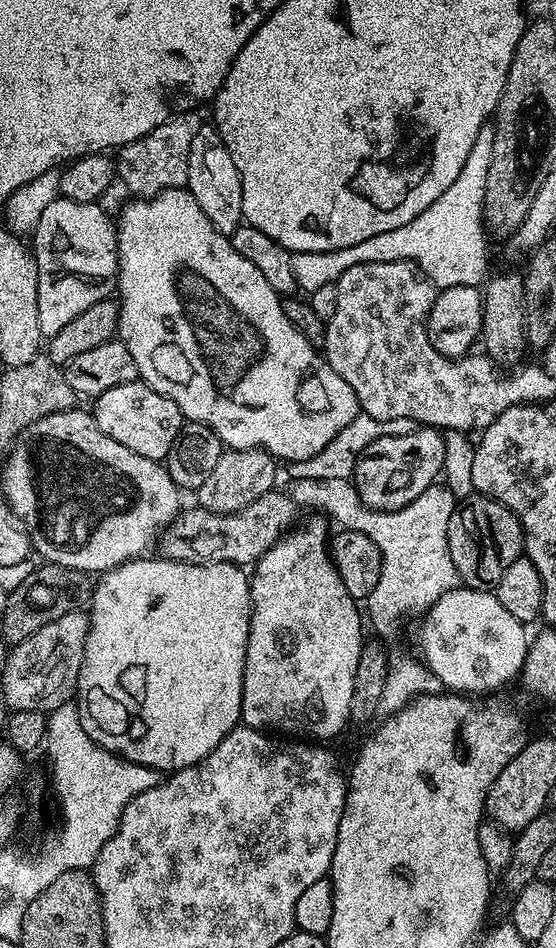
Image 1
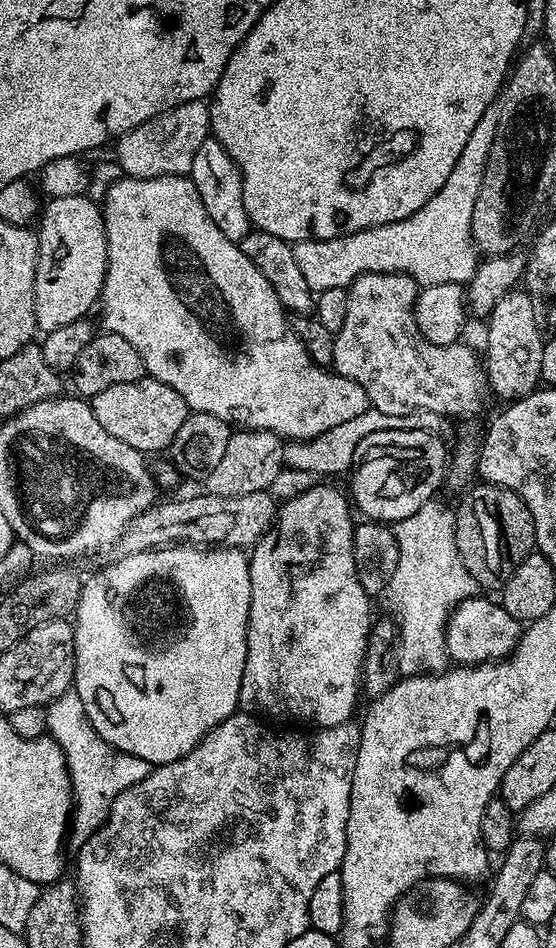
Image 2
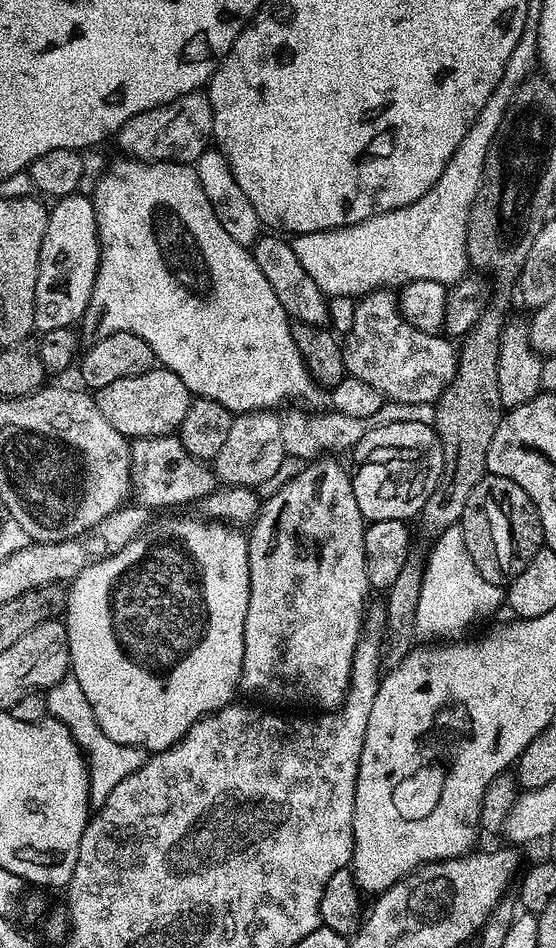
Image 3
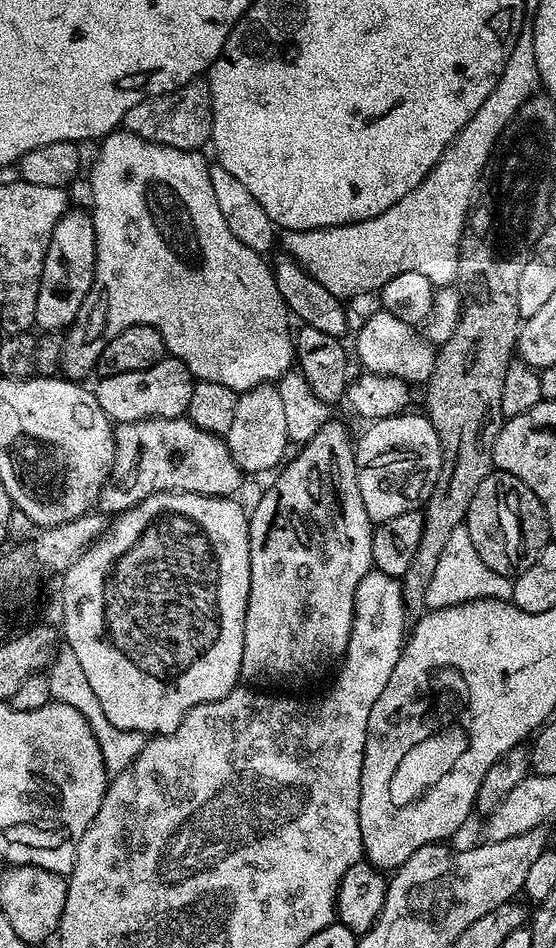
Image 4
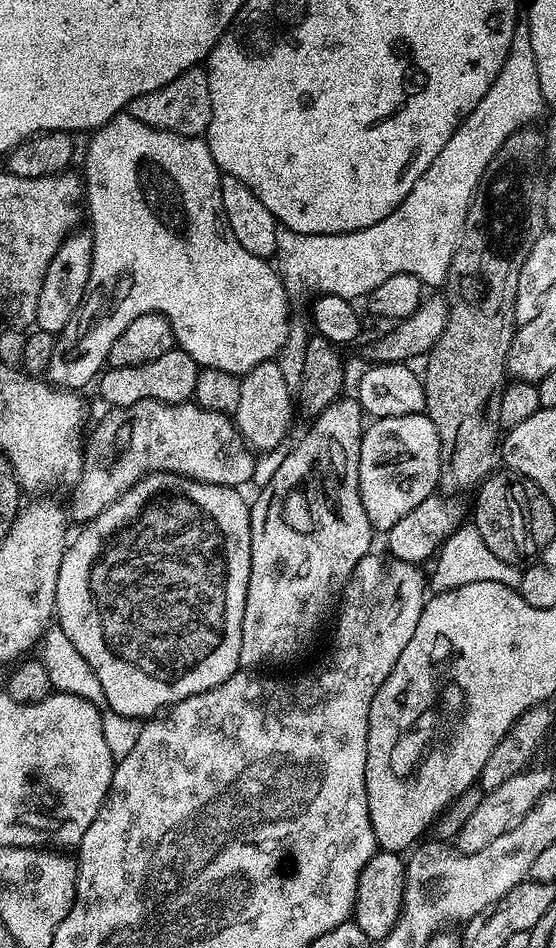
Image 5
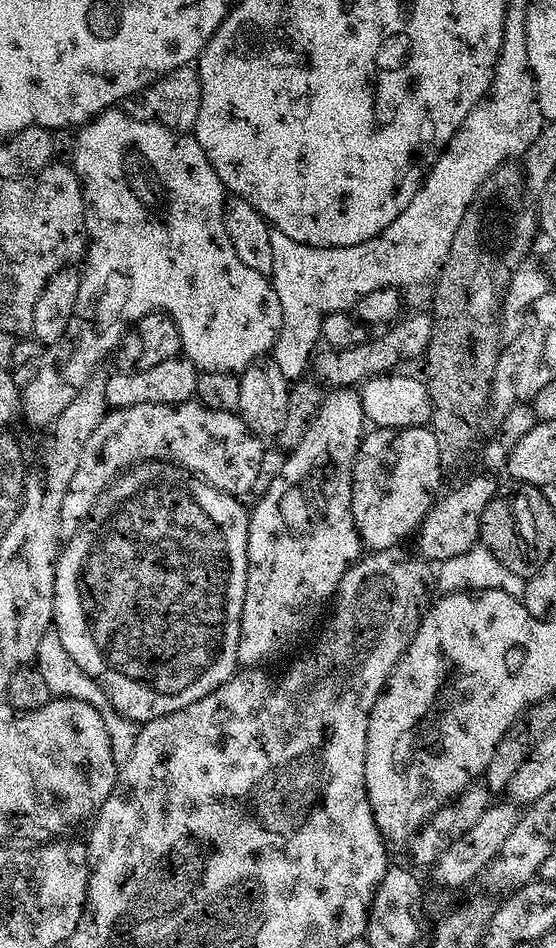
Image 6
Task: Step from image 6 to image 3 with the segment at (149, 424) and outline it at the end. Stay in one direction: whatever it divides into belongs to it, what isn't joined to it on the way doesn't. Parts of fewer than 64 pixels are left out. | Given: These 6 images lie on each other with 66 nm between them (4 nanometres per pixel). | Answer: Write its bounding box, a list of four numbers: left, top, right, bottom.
[129,435,216,510]

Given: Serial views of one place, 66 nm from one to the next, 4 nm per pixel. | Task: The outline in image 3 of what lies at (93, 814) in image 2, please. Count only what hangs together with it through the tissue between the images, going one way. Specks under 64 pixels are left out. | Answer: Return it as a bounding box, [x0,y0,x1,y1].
[47,674,146,806]

